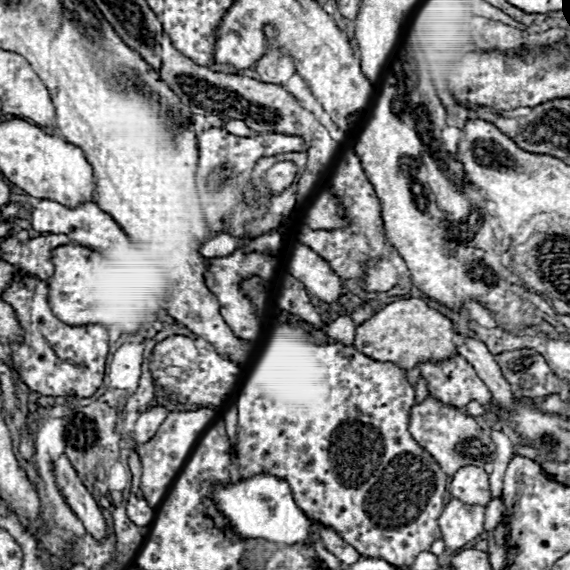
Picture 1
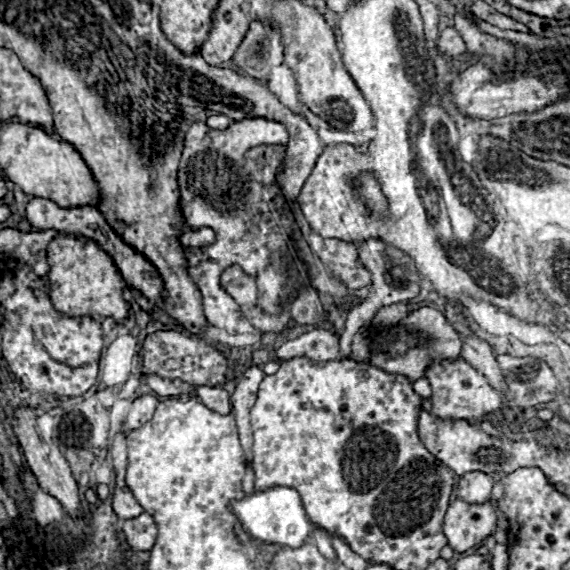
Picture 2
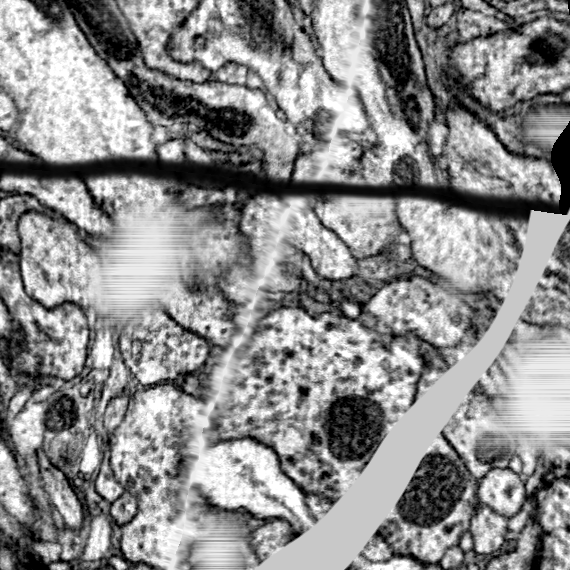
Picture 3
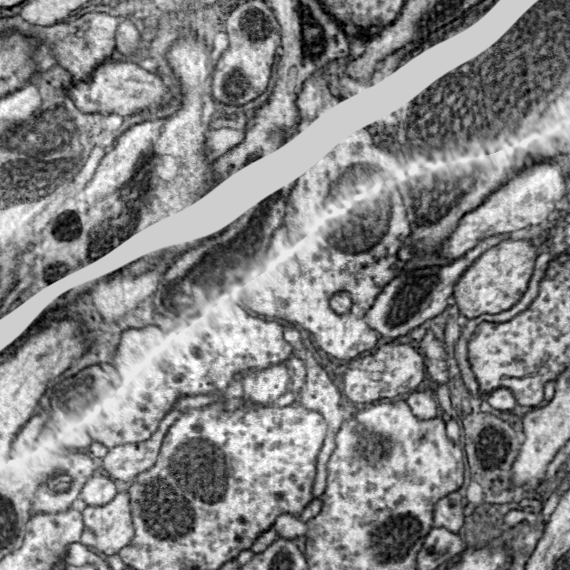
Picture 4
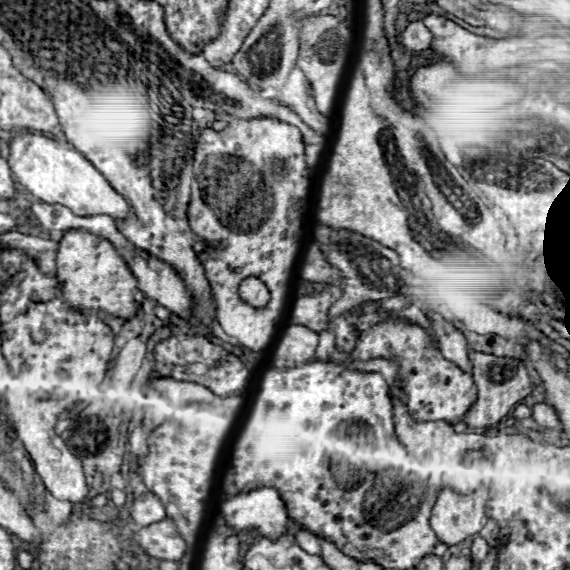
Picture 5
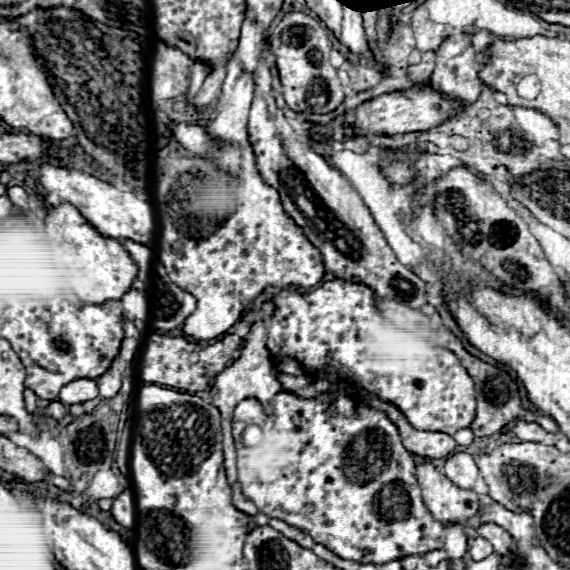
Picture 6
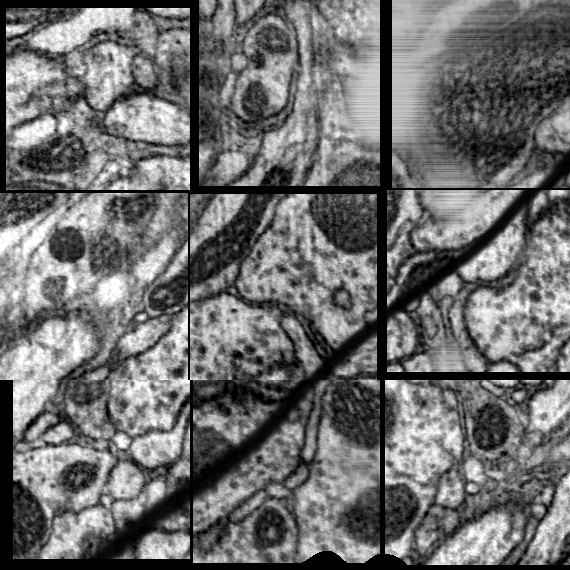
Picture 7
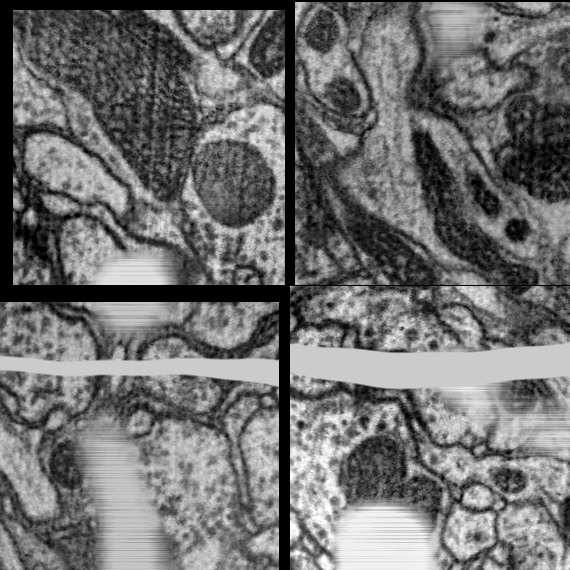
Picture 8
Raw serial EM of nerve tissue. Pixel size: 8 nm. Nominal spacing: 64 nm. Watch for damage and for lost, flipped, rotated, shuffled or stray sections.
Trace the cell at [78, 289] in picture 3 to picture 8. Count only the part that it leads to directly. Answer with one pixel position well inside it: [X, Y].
[92, 263]

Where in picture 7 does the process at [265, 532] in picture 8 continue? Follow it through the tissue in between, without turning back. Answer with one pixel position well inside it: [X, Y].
[274, 490]

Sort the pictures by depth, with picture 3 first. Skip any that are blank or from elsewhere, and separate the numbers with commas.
3, 1, 2, 5, 8, 4, 7, 6

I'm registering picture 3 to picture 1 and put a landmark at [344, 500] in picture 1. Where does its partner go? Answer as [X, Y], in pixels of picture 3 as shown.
[336, 473]

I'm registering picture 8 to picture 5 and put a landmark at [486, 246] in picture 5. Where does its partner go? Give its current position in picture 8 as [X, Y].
[511, 246]

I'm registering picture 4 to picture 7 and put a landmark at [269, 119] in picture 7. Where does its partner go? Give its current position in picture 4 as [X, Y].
[250, 99]

